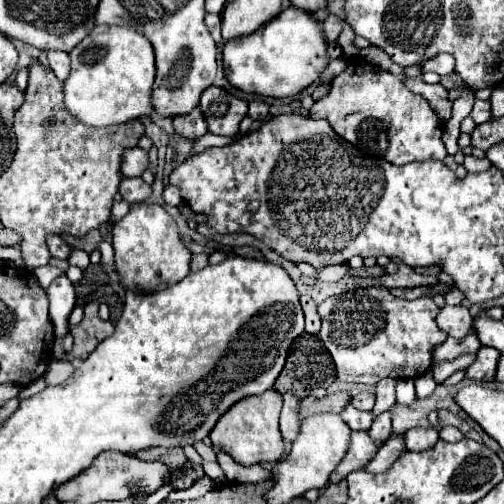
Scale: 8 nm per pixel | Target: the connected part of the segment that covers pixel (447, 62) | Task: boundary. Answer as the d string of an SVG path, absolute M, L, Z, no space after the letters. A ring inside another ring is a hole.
M439 54L421 64L421 72L437 72L437 74L453 74L455 58L451 54Z

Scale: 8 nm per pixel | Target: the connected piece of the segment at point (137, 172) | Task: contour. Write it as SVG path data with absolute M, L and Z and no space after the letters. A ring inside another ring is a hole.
M129 148L129 150L125 150L123 162L121 162L123 176L135 178L135 176L141 176L147 168L149 168L149 160L147 160L145 150L141 150L141 148Z

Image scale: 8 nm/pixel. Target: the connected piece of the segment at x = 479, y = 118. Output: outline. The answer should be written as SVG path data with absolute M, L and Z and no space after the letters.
M475 100L475 106L471 110L471 118L473 118L473 122L477 126L491 120L491 104L489 104L489 100Z

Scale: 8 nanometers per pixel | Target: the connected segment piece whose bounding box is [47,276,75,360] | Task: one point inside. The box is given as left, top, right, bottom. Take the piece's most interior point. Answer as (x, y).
(61, 294)

